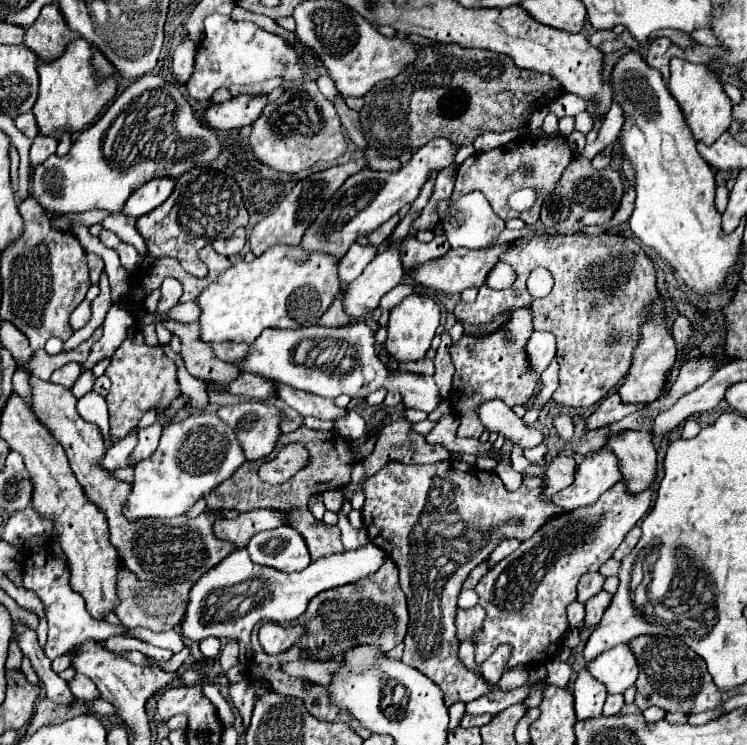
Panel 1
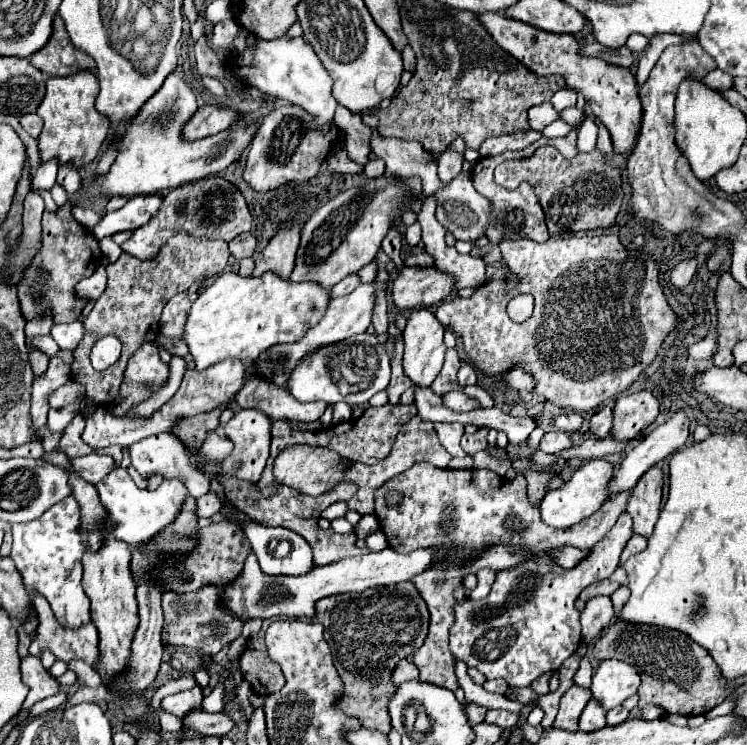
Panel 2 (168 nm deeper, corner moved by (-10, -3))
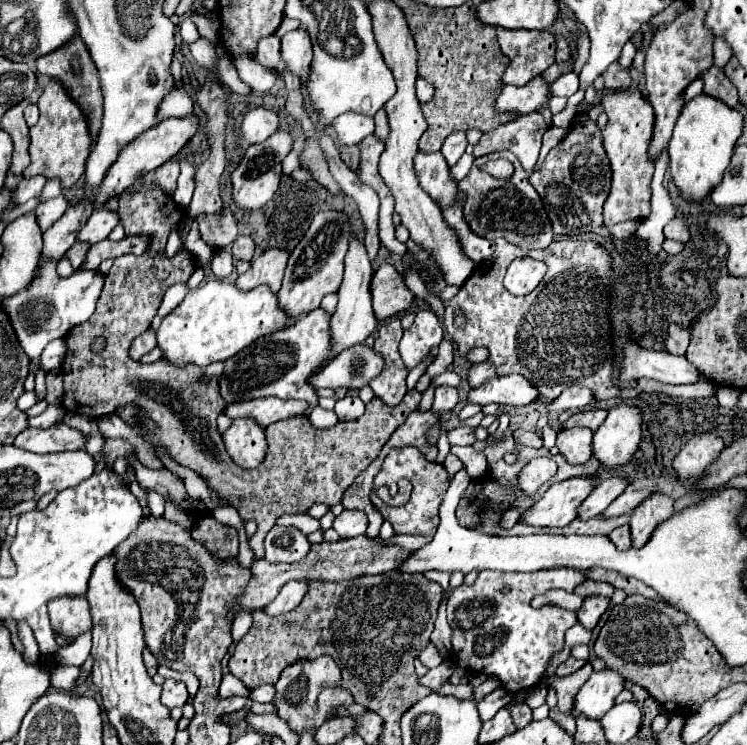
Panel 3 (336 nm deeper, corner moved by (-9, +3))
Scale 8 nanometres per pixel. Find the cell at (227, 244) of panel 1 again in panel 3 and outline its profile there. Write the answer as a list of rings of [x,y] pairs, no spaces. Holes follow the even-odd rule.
[[[239,236],[231,246],[231,254],[237,260],[249,260],[251,262],[253,252],[255,252],[255,242],[253,242],[251,236]]]

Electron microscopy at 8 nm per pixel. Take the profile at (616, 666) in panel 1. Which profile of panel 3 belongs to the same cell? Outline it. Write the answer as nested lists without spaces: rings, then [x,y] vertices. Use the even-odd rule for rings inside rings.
[[[615,670],[593,672],[591,678],[581,686],[577,696],[573,698],[573,712],[583,714],[591,720],[599,720],[613,708],[615,698],[621,690],[623,676]]]

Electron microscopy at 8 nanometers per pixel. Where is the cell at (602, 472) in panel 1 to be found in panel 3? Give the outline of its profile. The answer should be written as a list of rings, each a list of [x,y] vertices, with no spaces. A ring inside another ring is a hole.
[[[569,478],[559,484],[553,484],[543,498],[539,498],[531,508],[527,508],[519,522],[529,526],[551,526],[563,528],[575,520],[575,512],[589,492],[599,484],[599,478]]]

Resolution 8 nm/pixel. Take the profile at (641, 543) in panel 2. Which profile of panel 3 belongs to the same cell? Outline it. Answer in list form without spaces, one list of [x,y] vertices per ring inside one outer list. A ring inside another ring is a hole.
[[[619,526],[615,528],[609,538],[613,540],[613,544],[619,548],[619,550],[629,550],[631,548],[631,534],[629,534],[629,526]]]

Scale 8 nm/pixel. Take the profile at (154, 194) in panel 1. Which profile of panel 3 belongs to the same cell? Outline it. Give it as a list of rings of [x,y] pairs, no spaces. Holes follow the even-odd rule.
[[[95,208],[85,226],[79,230],[77,240],[85,244],[97,244],[109,236],[109,232],[119,224],[117,212],[111,212],[107,208]]]

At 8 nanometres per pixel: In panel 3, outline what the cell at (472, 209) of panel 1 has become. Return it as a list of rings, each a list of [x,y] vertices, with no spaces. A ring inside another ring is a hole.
[[[419,152],[415,156],[415,172],[419,176],[419,182],[427,194],[439,204],[439,206],[449,206],[457,200],[465,204],[465,194],[459,190],[457,182],[451,180],[449,176],[449,166],[443,158],[441,152]]]

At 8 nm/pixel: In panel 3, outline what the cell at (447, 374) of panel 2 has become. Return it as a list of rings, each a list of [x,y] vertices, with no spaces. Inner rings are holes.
[[[439,386],[435,390],[435,402],[431,406],[431,412],[441,418],[445,412],[453,410],[457,404],[457,390],[453,386]]]

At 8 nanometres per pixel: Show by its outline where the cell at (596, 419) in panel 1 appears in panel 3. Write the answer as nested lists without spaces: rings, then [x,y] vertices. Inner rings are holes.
[[[587,410],[587,412],[575,412],[567,422],[561,424],[561,428],[575,428],[575,426],[587,426],[593,432],[605,422],[607,410]]]

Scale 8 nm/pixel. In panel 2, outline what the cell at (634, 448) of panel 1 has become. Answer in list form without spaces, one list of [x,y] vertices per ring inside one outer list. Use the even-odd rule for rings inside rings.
[[[654,466],[630,490],[630,500],[626,510],[634,520],[634,532],[640,536],[648,538],[654,530],[654,524],[660,514],[662,484],[664,484],[664,474],[658,466]]]

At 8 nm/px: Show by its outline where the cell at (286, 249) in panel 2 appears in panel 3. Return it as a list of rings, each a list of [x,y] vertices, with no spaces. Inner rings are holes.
[[[281,248],[267,250],[255,262],[251,262],[251,268],[243,276],[237,276],[235,286],[239,290],[253,290],[253,288],[265,284],[265,286],[269,286],[269,290],[273,294],[277,294],[277,290],[281,288],[287,256],[289,254]]]

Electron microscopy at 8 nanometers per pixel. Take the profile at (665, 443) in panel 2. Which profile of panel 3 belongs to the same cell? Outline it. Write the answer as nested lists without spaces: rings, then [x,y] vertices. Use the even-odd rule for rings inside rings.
[[[611,476],[607,480],[603,480],[601,484],[595,486],[595,490],[589,494],[589,498],[585,498],[585,502],[579,506],[577,510],[577,518],[581,520],[591,520],[597,518],[627,486],[627,480]]]

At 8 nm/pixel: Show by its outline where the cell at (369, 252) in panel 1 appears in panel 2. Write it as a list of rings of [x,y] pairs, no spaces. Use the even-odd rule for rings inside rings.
[[[352,272],[352,276],[346,276],[344,280],[340,280],[332,290],[330,290],[330,298],[336,298],[336,296],[344,296],[344,294],[350,294],[356,286],[360,284],[358,280],[358,274]]]

